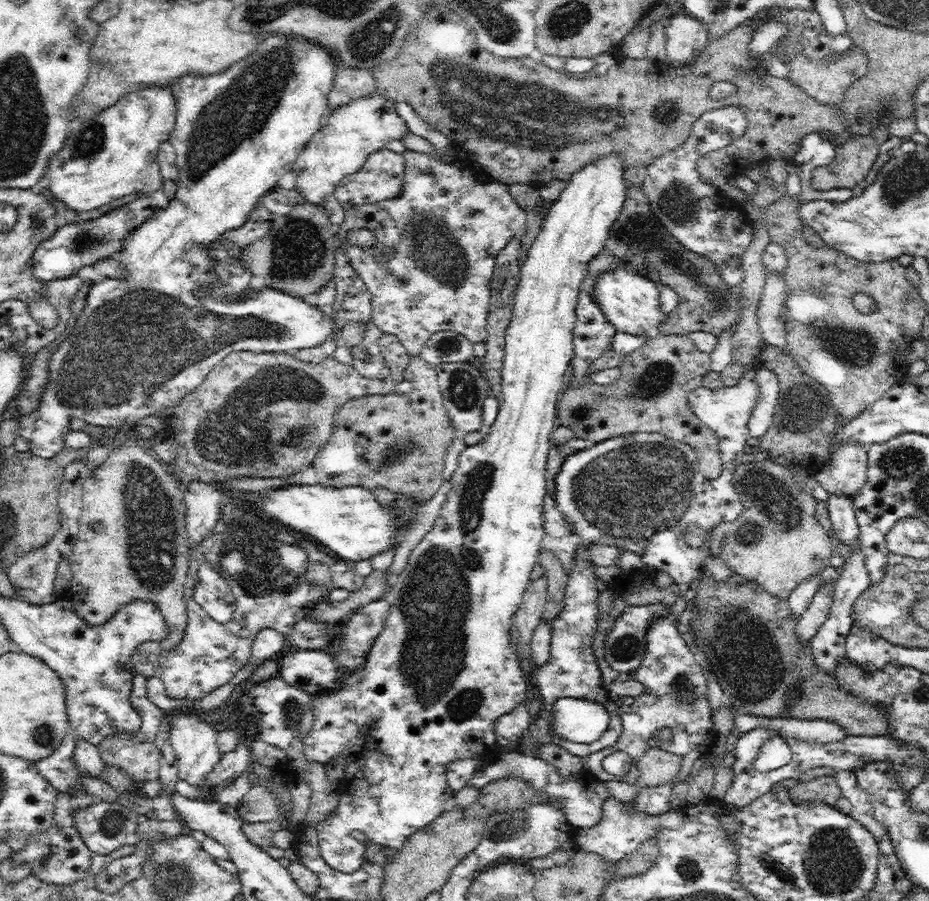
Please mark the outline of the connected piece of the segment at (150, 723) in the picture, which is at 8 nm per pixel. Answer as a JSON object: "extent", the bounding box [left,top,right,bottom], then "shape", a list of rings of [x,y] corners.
{"extent":[130,673,164,743],"shape":[[[135,673],[132,678],[132,691],[130,694],[130,704],[134,710],[140,714],[141,726],[138,732],[135,732],[135,738],[140,742],[153,743],[160,730],[164,713],[154,702],[148,699],[147,677],[140,673]]]}

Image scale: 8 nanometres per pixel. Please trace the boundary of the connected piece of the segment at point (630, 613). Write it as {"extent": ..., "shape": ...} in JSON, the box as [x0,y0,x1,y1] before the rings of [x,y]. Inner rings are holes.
{"extent":[605,604,678,673],"shape":[[[653,604],[624,608],[606,636],[605,659],[612,669],[629,673],[640,666],[646,652],[648,624],[660,616],[669,616],[678,626],[677,614],[672,607]]]}

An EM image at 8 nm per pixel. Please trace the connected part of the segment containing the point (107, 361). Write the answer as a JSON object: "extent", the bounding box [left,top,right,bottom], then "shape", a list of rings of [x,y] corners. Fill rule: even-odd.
{"extent":[19,33,336,458],"shape":[[[270,33],[263,36],[263,39],[256,44],[254,52],[250,52],[244,60],[240,60],[238,64],[234,64],[232,68],[228,68],[226,74],[217,73],[211,76],[186,74],[186,76],[182,76],[176,83],[170,85],[176,101],[175,107],[177,108],[177,113],[175,125],[168,139],[177,154],[177,165],[179,168],[179,177],[175,182],[177,184],[177,191],[174,198],[169,200],[166,209],[156,212],[155,215],[124,239],[119,261],[124,265],[125,270],[127,270],[125,277],[123,279],[106,277],[105,280],[92,284],[88,291],[82,314],[80,314],[79,319],[76,321],[75,329],[51,354],[47,362],[48,382],[40,399],[40,408],[19,418],[20,437],[26,440],[28,451],[42,458],[56,456],[58,452],[64,450],[66,447],[65,435],[71,430],[70,422],[75,418],[91,426],[102,427],[107,430],[120,430],[133,428],[137,423],[141,422],[141,419],[149,415],[160,416],[162,413],[172,415],[184,396],[188,392],[196,390],[204,382],[210,369],[214,368],[221,360],[224,360],[224,357],[228,356],[230,352],[285,352],[293,355],[298,350],[302,350],[302,348],[320,346],[326,338],[332,336],[333,315],[320,311],[320,308],[306,303],[302,297],[295,296],[290,292],[262,287],[261,289],[250,291],[245,297],[240,297],[235,301],[234,299],[228,301],[228,299],[224,298],[209,298],[209,296],[208,298],[196,297],[194,292],[198,292],[200,288],[210,288],[212,284],[218,282],[218,275],[214,271],[210,271],[210,268],[216,264],[216,261],[210,258],[206,244],[210,244],[214,240],[223,239],[224,234],[228,230],[240,228],[246,222],[252,210],[255,210],[260,204],[262,196],[276,187],[276,182],[278,182],[278,179],[285,172],[293,170],[298,155],[310,142],[315,132],[320,130],[320,120],[322,120],[322,115],[328,110],[328,97],[333,85],[334,74],[336,74],[336,65],[336,57],[317,43],[308,42],[307,39],[290,34]]]}

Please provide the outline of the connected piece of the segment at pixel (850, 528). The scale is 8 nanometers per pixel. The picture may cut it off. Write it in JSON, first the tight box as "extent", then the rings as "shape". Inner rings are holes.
{"extent":[827,494,861,549],"shape":[[[829,494],[827,511],[831,520],[832,532],[844,545],[854,549],[861,544],[859,526],[850,496]]]}

